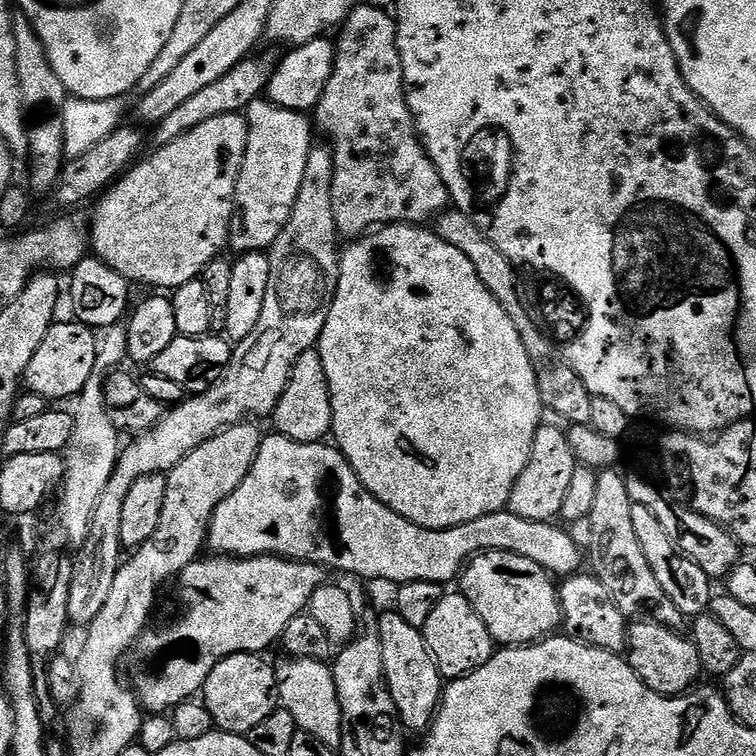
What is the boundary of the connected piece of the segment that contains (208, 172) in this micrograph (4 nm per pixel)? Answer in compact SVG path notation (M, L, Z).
M241 113L222 114L222 118L210 118L210 122L202 122L202 126L194 126L194 130L190 130L186 134L182 134L178 138L174 138L174 142L170 142L166 146L156 148L153 156L148 156L144 161L133 163L95 201L96 213L90 216L90 248L94 253L95 259L106 262L106 266L110 266L114 270L118 270L118 274L122 274L133 285L149 284L152 290L174 290L178 286L182 286L186 282L203 277L206 266L211 260L221 255L225 251L226 245L230 240L230 229L234 224L234 201L236 198L236 183L238 182L238 174L242 166L242 158L246 154L246 138L248 137L248 121Z

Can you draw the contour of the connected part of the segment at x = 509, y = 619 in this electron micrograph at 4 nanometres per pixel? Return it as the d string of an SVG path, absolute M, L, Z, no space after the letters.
M482 552L472 557L458 577L458 590L478 610L493 641L500 646L535 644L561 627L560 598L553 577L538 562L509 552Z

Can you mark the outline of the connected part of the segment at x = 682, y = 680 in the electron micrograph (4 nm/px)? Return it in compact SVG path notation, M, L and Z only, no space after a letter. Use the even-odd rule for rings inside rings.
M653 620L629 623L626 659L640 681L663 696L684 695L702 676L698 646L694 646L694 642L683 631L667 628Z

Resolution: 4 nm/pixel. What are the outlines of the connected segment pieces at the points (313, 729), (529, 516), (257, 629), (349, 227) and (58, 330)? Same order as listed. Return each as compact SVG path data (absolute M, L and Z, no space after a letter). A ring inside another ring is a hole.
M284 658L281 664L275 665L276 669L276 695L279 707L285 708L296 723L299 731L310 734L318 738L326 746L339 749L340 739L342 738L342 706L338 706L338 694L334 686L334 674L331 667L323 660L311 660L310 658Z
M541 424L540 429L534 434L534 446L530 446L530 458L526 462L526 470L522 470L518 482L514 482L507 511L527 520L555 521L566 502L566 490L577 467L573 451L570 450L567 431Z
M212 554L209 557L209 560L201 558L194 561L180 572L178 585L181 588L180 600L184 603L184 613L169 624L145 628L127 653L126 676L145 713L164 714L184 701L191 701L203 689L206 678L210 678L210 670L234 654L267 653L267 648L283 637L286 622L301 615L307 609L314 590L326 583L325 569L305 560L287 560L284 556L223 554Z
M364 2L340 25L338 35L334 40L336 61L330 82L326 82L326 90L314 109L315 127L328 135L326 140L334 154L332 201L336 231L341 237L359 238L385 224L427 225L449 207L450 197L416 132L416 123L404 97L395 19L385 9Z
M79 322L60 323L53 323L46 338L42 338L42 346L38 346L34 358L30 358L23 378L27 391L40 395L47 402L71 401L84 389L86 382L90 382L90 374L94 374L97 333Z

